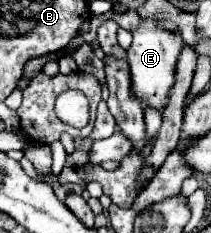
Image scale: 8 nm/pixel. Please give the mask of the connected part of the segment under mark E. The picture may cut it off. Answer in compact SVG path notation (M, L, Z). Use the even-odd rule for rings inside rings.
M142 19L132 33L132 45L126 49L126 61L130 65L130 95L142 101L146 107L164 113L168 105L168 95L174 85L174 71L180 49L184 49L184 41L178 33L168 31L158 25L158 19Z

